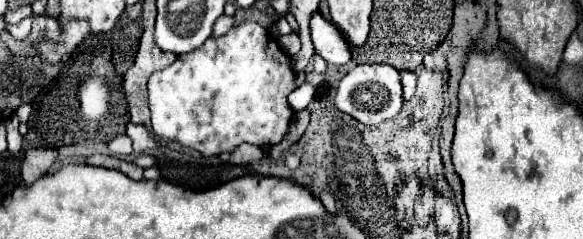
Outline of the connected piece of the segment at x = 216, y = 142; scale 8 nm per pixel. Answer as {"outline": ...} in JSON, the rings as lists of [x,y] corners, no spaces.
{"outline":[[[242,22],[232,26],[220,38],[208,38],[200,48],[178,56],[168,68],[154,72],[148,80],[148,102],[152,114],[152,132],[158,140],[178,142],[198,150],[202,156],[216,156],[220,152],[232,152],[238,144],[248,142],[262,146],[264,142],[278,144],[292,120],[292,108],[286,96],[296,88],[294,72],[290,68],[288,54],[280,48],[278,40],[270,36],[256,22]]]}

